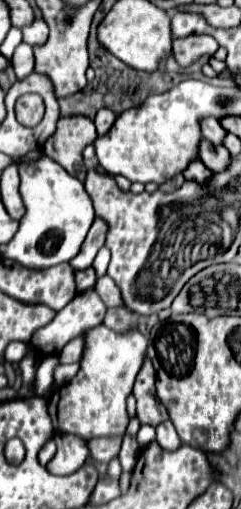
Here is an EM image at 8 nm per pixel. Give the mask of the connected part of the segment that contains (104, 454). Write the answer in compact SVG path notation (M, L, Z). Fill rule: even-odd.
M105 437L91 439L87 443L87 447L89 447L89 455L93 457L93 461L97 461L97 463L109 463L111 457L115 457L119 453L121 437L117 437L117 441L109 441Z

